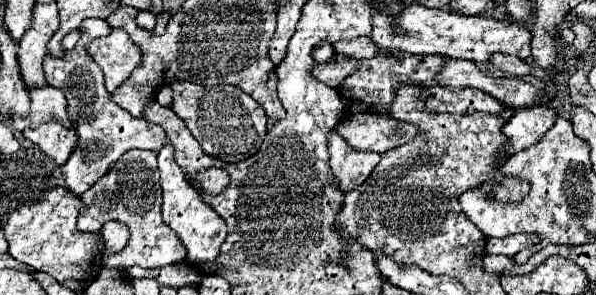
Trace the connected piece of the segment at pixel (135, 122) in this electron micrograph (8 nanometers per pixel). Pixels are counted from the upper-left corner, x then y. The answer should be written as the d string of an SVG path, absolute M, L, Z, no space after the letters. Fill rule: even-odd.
M87 19L81 25L81 39L75 45L75 49L67 51L63 57L51 57L47 55L43 61L43 71L45 71L45 81L53 87L57 87L59 91L63 91L65 99L67 99L67 113L69 119L75 123L75 131L79 137L79 143L75 145L75 151L71 153L71 157L67 159L67 163L63 163L61 171L63 171L63 179L65 179L65 187L73 193L73 195L83 195L93 183L97 183L103 175L107 175L107 171L115 165L115 161L127 153L129 149L151 149L151 151L159 151L163 147L163 143L167 141L165 131L147 121L147 119L135 119L129 115L129 111L119 109L119 105L111 99L111 93L105 89L103 83L103 71L101 67L91 59L91 55L87 53L87 43L95 37L107 35L111 33L111 27L107 25L107 21L103 19Z

